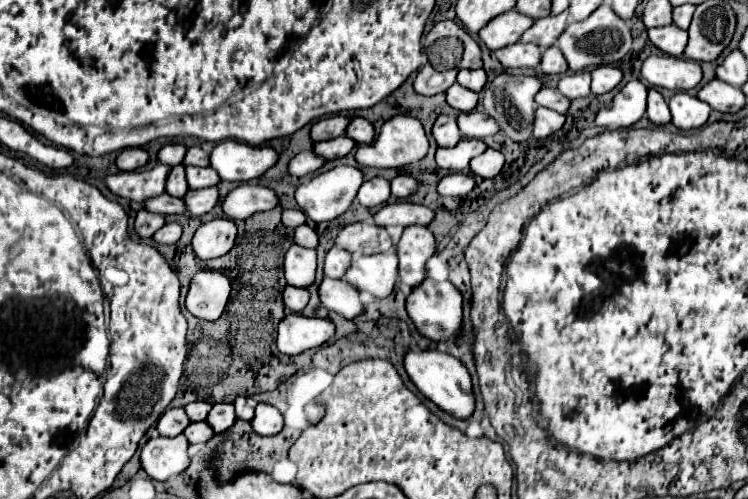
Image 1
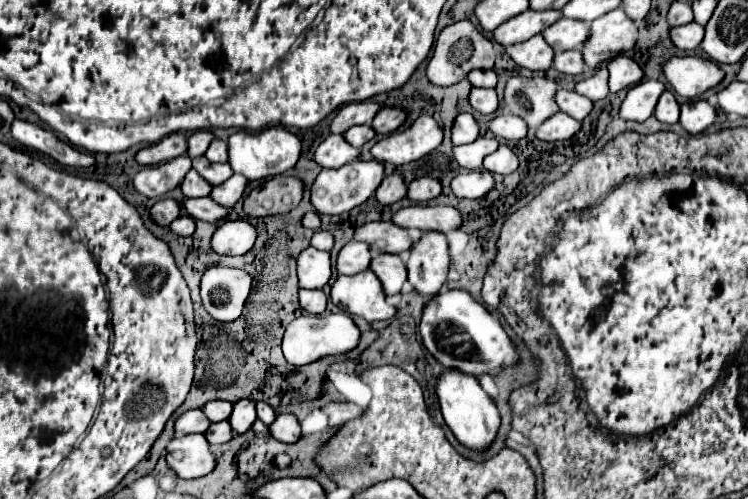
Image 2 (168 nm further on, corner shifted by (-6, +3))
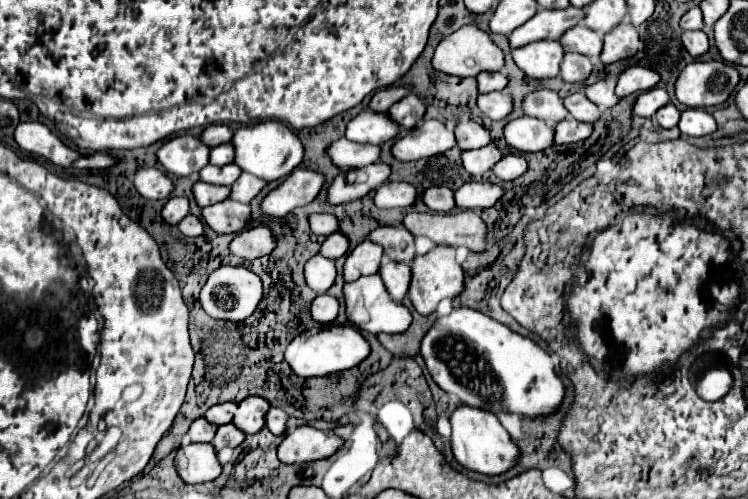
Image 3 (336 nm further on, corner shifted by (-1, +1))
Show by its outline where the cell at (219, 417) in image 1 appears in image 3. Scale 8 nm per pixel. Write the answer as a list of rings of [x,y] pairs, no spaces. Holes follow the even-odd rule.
[[[246,397],[238,405],[238,411],[232,423],[238,429],[242,429],[246,435],[254,435],[264,427],[264,415],[268,413],[268,407],[272,407],[270,401],[262,397]]]

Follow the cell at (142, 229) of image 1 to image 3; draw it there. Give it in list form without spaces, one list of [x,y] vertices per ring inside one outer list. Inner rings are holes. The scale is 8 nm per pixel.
[[[172,197],[162,209],[162,217],[170,225],[178,225],[190,213],[190,201],[186,197]]]

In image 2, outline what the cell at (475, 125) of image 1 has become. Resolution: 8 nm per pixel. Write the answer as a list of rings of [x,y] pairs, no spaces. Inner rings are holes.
[[[497,115],[489,121],[489,131],[493,131],[493,135],[497,139],[517,141],[527,135],[527,125],[523,119],[515,117],[515,115]]]

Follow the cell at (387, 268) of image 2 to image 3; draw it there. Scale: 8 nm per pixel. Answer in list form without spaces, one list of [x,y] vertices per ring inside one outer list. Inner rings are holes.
[[[386,261],[380,267],[380,277],[392,295],[394,301],[402,301],[404,295],[408,293],[410,281],[412,281],[412,269],[406,263],[396,263],[396,261]]]

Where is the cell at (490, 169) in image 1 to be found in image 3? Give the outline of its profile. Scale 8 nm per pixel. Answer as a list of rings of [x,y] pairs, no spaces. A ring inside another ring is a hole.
[[[510,153],[506,157],[502,157],[494,169],[498,179],[502,181],[514,181],[518,177],[522,177],[526,171],[528,171],[528,161],[522,157],[522,155],[516,155],[516,153]]]

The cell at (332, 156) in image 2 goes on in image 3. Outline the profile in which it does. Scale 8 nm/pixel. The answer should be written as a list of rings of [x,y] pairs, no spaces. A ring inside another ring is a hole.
[[[342,137],[330,145],[328,155],[342,169],[356,169],[356,167],[366,167],[370,163],[376,163],[380,159],[380,151],[382,151],[380,145],[354,143]]]

